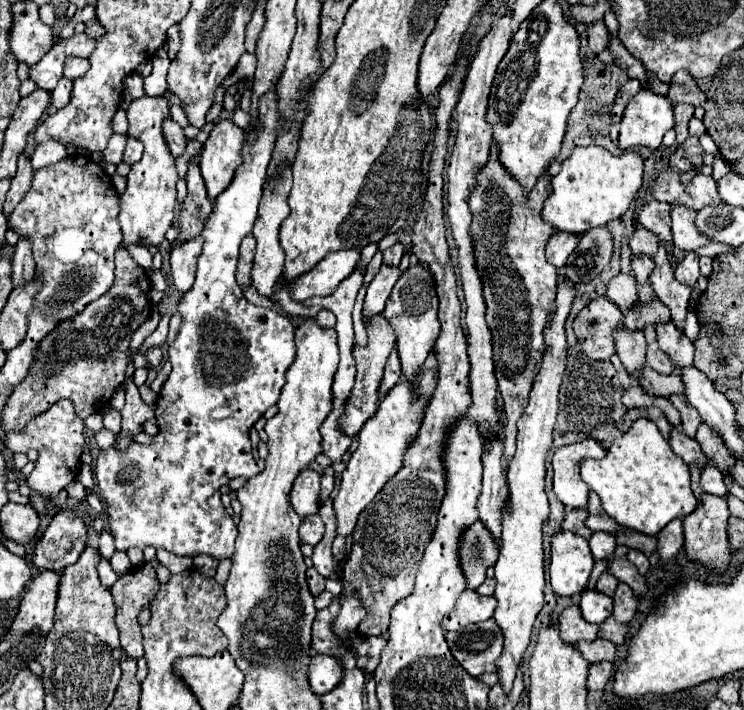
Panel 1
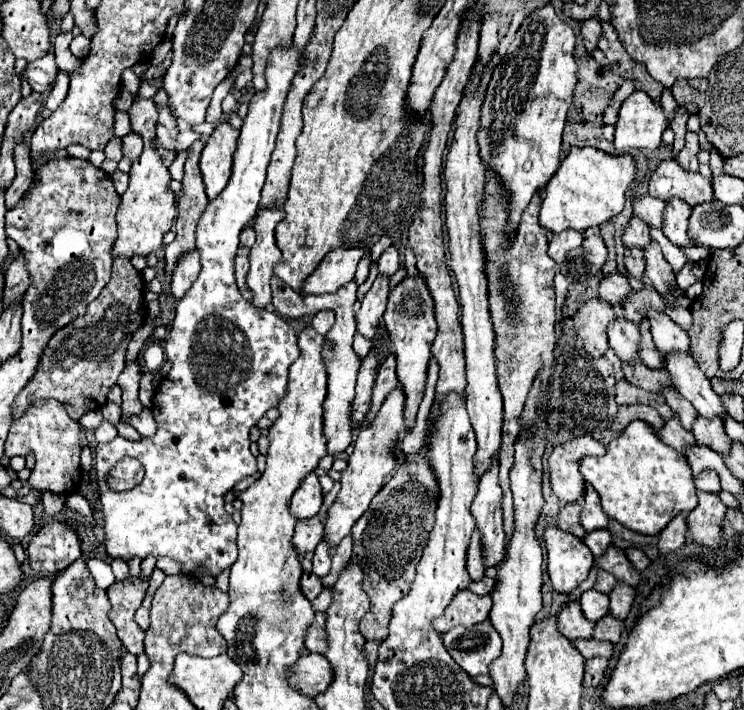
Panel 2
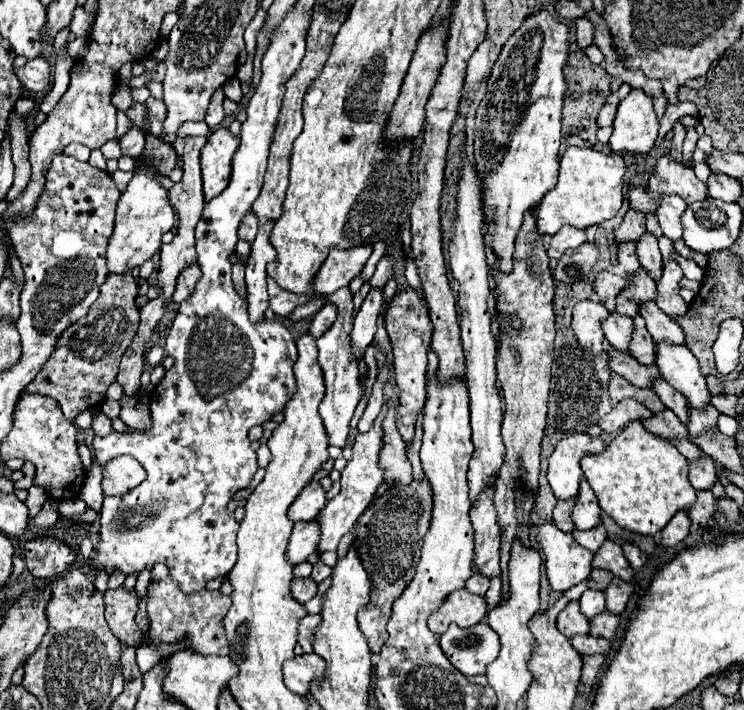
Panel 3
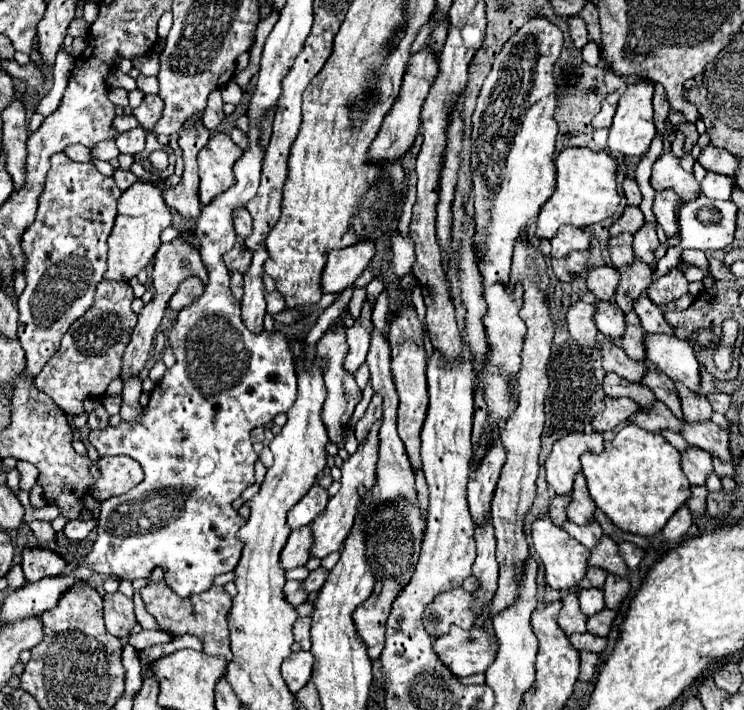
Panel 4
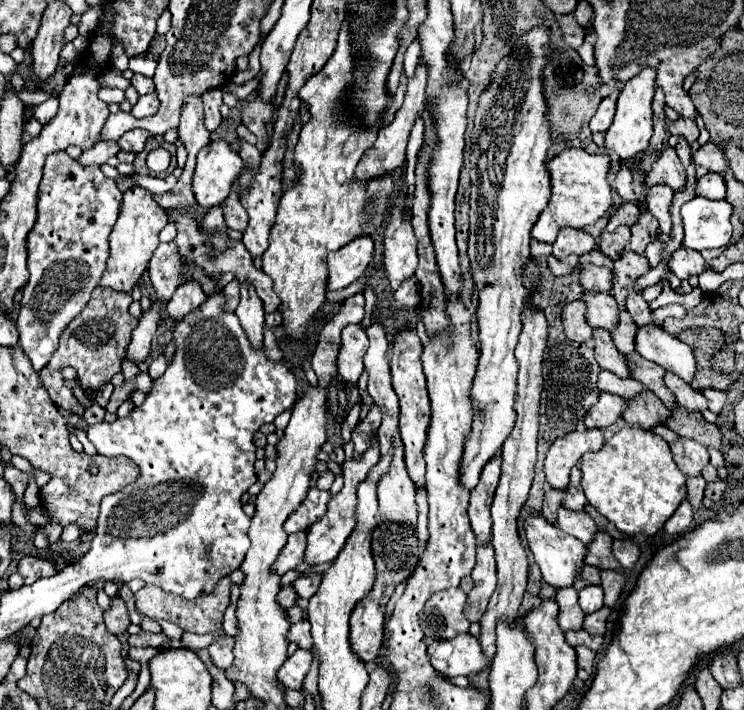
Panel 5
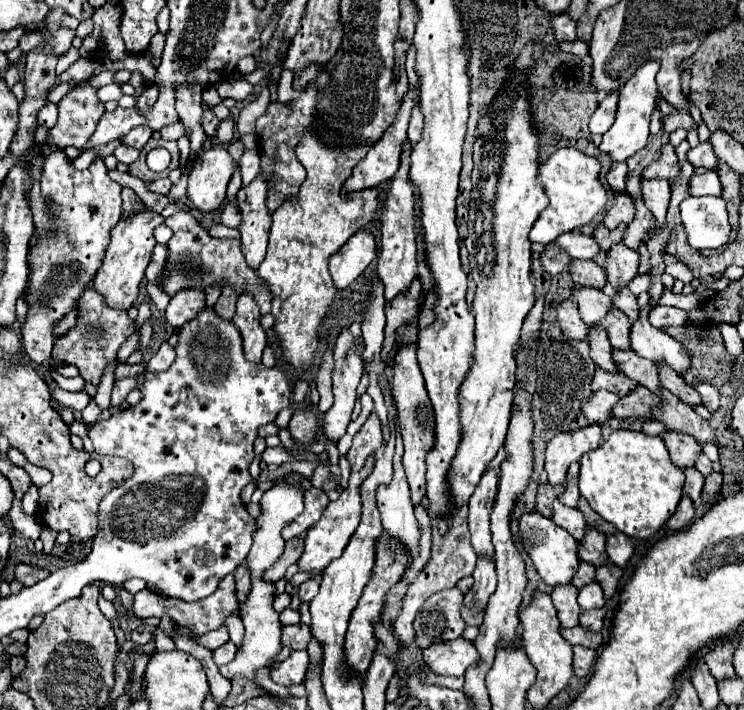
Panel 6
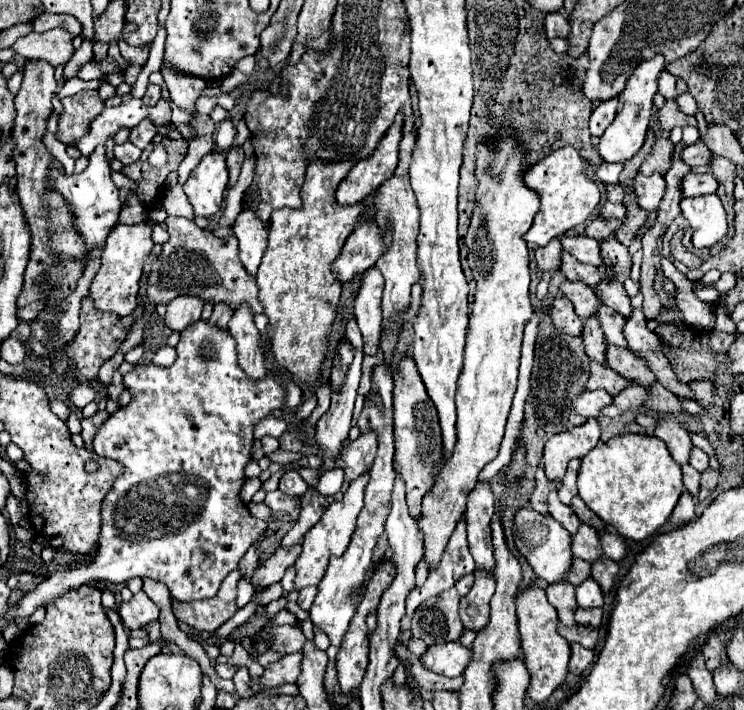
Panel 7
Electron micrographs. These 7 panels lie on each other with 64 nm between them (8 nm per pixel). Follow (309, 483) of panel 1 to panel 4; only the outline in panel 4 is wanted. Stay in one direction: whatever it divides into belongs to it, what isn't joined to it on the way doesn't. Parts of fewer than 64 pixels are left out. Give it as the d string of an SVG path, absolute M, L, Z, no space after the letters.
M314 484L308 490L308 494L288 512L290 530L296 530L296 528L312 524L312 520L324 512L324 508L328 504L328 498L330 498L328 492L322 486Z

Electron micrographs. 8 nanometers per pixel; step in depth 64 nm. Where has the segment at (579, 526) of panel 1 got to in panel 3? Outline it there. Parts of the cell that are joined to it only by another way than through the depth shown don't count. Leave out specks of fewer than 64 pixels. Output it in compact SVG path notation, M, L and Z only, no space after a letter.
M558 500L556 506L554 506L554 512L552 512L552 518L554 518L554 524L562 530L562 532L572 532L574 524L572 524L572 518L570 518L570 508L574 506L574 500Z

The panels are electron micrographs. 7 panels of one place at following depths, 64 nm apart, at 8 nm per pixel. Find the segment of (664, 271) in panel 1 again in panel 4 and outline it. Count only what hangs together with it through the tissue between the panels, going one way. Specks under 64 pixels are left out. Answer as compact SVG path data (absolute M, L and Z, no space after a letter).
M644 222L640 232L634 234L634 242L632 242L632 250L634 254L644 260L646 264L650 264L652 268L656 266L656 260L652 256L652 252L656 250L658 246L658 236L656 236L656 224L650 224L650 222Z

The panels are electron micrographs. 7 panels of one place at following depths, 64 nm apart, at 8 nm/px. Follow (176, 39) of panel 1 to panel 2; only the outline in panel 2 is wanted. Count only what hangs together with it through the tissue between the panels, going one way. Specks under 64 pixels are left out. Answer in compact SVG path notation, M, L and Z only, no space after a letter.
M168 54L165 60L159 66L151 65L146 73L140 77L142 82L151 81L154 78L163 77L166 73L167 68L170 66L170 60L172 60L172 54Z

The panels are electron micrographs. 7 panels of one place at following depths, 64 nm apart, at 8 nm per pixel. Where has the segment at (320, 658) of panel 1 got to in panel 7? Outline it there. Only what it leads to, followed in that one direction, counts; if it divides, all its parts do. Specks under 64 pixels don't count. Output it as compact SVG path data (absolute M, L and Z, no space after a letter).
M300 652L282 656L278 662L264 668L262 678L250 680L250 690L254 694L258 694L262 690L276 688L276 686L282 686L286 682L294 682L298 678L298 674L300 674L300 660L302 660Z

